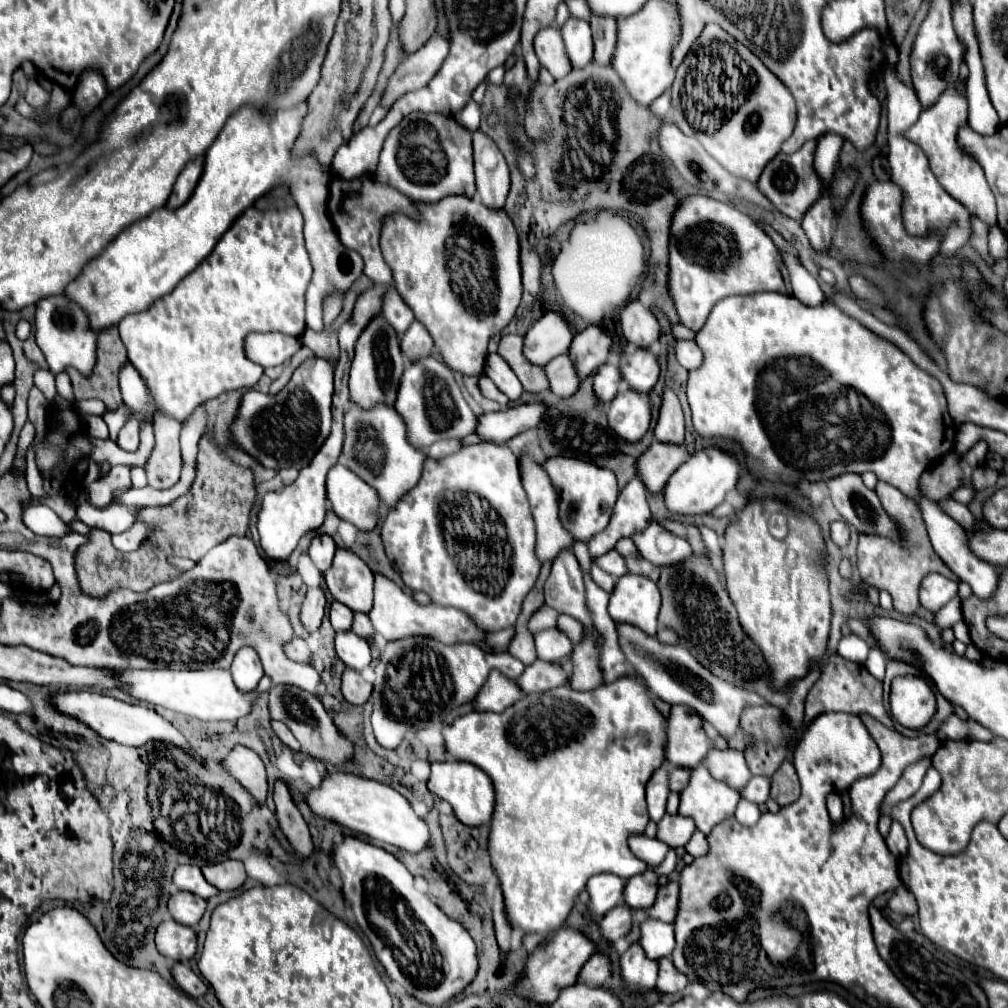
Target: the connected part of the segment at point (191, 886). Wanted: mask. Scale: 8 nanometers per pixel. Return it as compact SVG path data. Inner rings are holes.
M184 864L184 866L178 866L176 872L174 872L174 884L178 886L178 890L186 890L186 892L192 892L200 898L210 898L210 896L216 896L218 890L206 882L206 878L202 876L202 870L198 866L190 866L190 864Z

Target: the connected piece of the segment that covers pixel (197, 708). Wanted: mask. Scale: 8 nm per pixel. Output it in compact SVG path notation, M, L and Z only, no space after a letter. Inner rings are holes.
M112 668L112 676L122 692L138 702L148 702L152 706L162 706L178 714L186 714L198 720L238 720L246 716L252 708L252 700L268 692L272 680L264 676L258 690L252 694L242 694L236 690L228 670L134 670L134 668Z

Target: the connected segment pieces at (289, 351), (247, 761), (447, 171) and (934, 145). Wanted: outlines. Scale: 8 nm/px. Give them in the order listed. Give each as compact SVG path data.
M248 334L244 354L250 362L262 368L278 366L298 350L298 340L286 334Z
M236 746L222 762L220 766L234 776L250 794L252 798L264 806L266 804L266 772L264 772L264 762L260 760L260 756L244 746Z
M410 114L386 138L382 154L380 154L376 178L392 184L414 202L438 202L446 196L476 198L474 164L472 164L472 134L464 130L462 126L458 126L452 118L442 118L442 114Z
M950 88L932 106L922 110L918 122L912 128L908 128L904 136L924 150L936 180L952 198L958 200L968 210L970 216L980 218L988 226L994 226L996 224L996 202L982 174L982 168L974 160L968 160L956 144L956 132L964 124L966 124L966 92Z

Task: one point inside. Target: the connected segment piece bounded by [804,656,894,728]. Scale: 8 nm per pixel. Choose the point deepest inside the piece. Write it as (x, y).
(844, 686)

